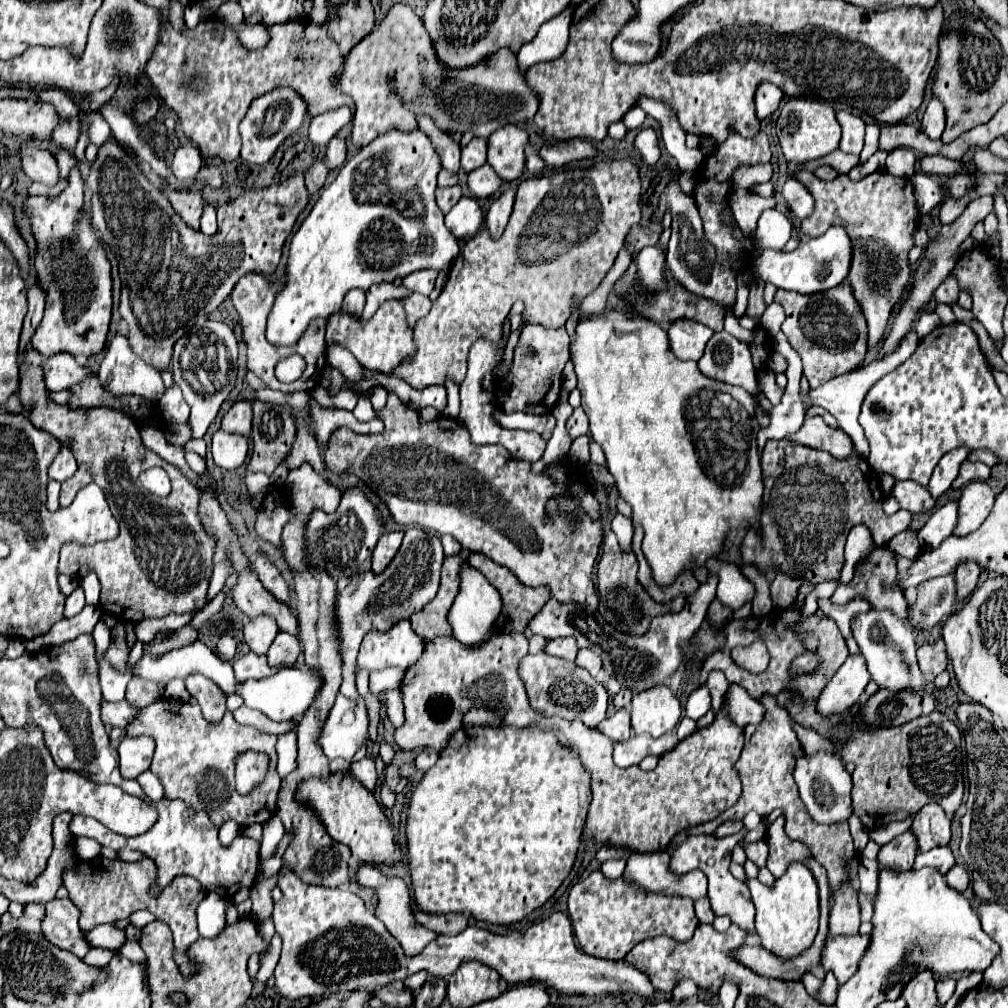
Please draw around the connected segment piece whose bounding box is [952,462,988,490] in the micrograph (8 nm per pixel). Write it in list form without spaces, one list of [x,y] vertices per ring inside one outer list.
[[[964,462],[964,464],[960,466],[960,474],[958,474],[958,478],[952,482],[952,488],[958,490],[958,488],[966,486],[968,482],[972,482],[972,480],[980,480],[980,478],[986,480],[986,472],[988,472],[988,466],[984,466],[984,464],[978,466],[978,464],[972,464],[972,462]]]

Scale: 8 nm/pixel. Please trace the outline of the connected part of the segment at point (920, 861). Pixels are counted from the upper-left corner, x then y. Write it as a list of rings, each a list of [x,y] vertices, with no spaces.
[[[938,846],[938,848],[932,848],[924,854],[918,854],[916,860],[914,860],[912,870],[924,868],[924,866],[932,866],[932,868],[940,870],[942,874],[946,874],[954,866],[954,856],[952,856],[948,846]]]

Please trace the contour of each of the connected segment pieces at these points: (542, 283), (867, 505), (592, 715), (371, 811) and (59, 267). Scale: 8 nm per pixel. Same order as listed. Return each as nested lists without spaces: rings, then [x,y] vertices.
[[[628,160],[600,162],[588,170],[568,170],[550,178],[542,176],[524,180],[518,186],[514,212],[500,240],[492,240],[484,228],[466,242],[460,258],[454,262],[448,274],[442,294],[432,304],[428,316],[418,320],[414,326],[416,352],[386,378],[402,378],[416,390],[422,390],[428,384],[444,384],[446,378],[460,384],[460,380],[464,380],[466,360],[472,344],[478,338],[492,342],[500,340],[502,324],[516,300],[524,302],[522,318],[526,318],[526,324],[562,328],[566,318],[572,314],[572,308],[576,308],[592,290],[598,288],[606,272],[612,268],[626,234],[634,224],[640,222],[638,202],[640,176],[638,168]]]
[[[768,440],[768,444],[762,450],[762,476],[764,476],[764,506],[760,516],[762,538],[754,530],[748,530],[742,542],[742,562],[748,566],[756,566],[762,574],[774,570],[784,572],[794,580],[812,584],[838,578],[844,566],[844,542],[852,526],[860,522],[866,524],[876,544],[884,546],[892,536],[906,530],[914,518],[912,512],[904,509],[900,509],[891,518],[882,512],[884,494],[878,484],[878,474],[874,474],[868,462],[858,454],[846,460],[838,460],[832,458],[828,452],[798,446],[790,440]]]
[[[546,652],[526,654],[524,662],[518,664],[518,674],[526,686],[526,694],[532,708],[542,716],[560,716],[564,720],[580,718],[588,728],[598,726],[606,718],[606,688],[598,684],[586,670],[578,668],[574,662],[548,656]]]
[[[348,772],[346,774],[330,774],[322,780],[306,780],[300,784],[296,798],[310,804],[324,826],[328,828],[328,834],[342,844],[348,844],[352,850],[352,856],[356,856],[360,862],[366,864],[398,864],[402,858],[402,850],[398,842],[394,840],[394,824],[386,818],[386,810],[376,800],[372,792],[368,792],[358,780],[354,780]]]
[[[78,168],[70,172],[68,188],[54,200],[30,196],[26,212],[38,242],[36,274],[46,288],[46,310],[32,336],[32,348],[44,356],[70,352],[72,356],[90,356],[104,348],[110,312],[112,312],[112,278],[108,256],[92,230],[90,216],[84,212],[84,182]]]

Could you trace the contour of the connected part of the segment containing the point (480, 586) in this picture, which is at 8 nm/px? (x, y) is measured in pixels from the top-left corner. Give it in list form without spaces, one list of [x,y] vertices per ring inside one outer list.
[[[442,536],[440,540],[442,540],[446,556],[454,556],[454,554],[464,556],[464,564],[460,566],[460,588],[458,588],[454,604],[448,612],[448,624],[450,624],[456,640],[460,640],[462,644],[476,644],[492,632],[492,628],[494,628],[494,624],[502,612],[500,592],[496,592],[496,588],[492,588],[492,584],[488,584],[484,574],[480,574],[476,568],[472,568],[466,562],[466,558],[470,556],[470,552],[466,548],[460,548],[460,544],[456,544],[456,540],[452,540],[452,536]]]

